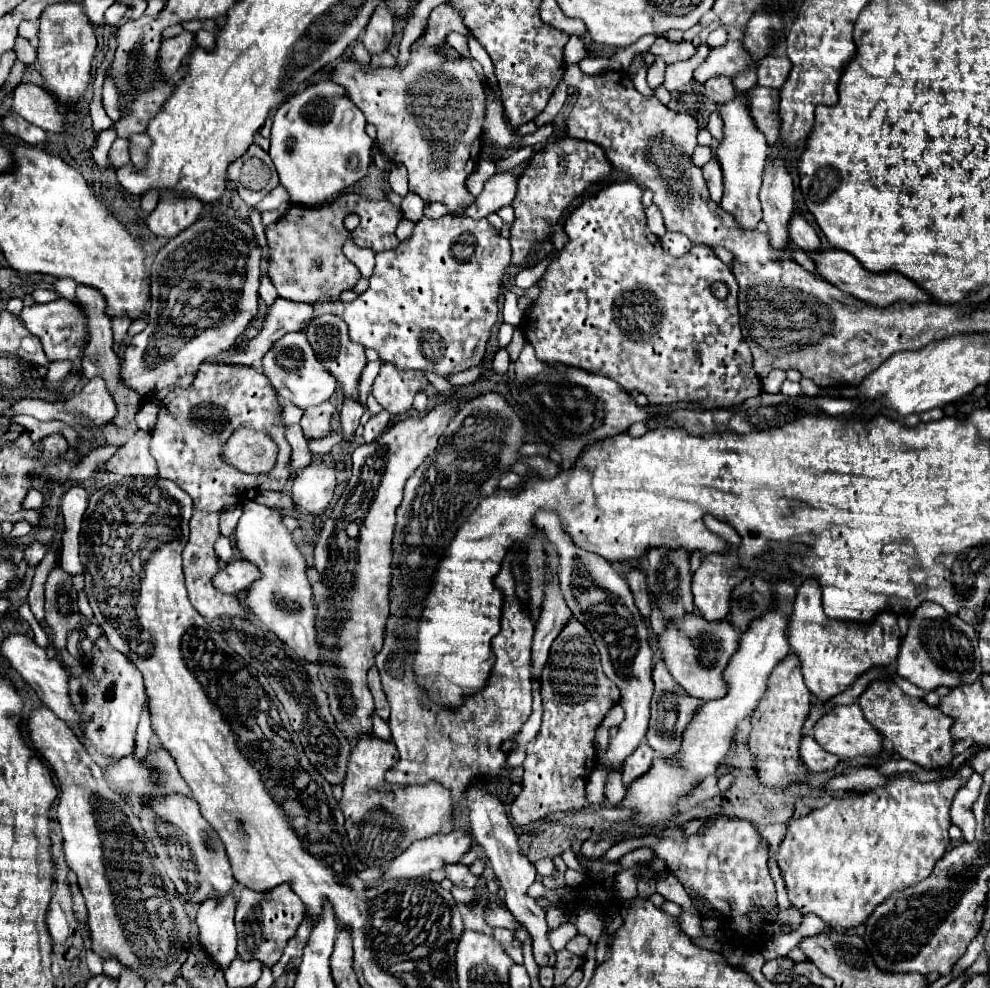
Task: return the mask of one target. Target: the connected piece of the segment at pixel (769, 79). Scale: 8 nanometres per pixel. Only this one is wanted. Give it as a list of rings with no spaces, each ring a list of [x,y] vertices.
[[[774,52],[764,56],[756,68],[758,86],[780,90],[790,74],[790,60],[784,52]]]

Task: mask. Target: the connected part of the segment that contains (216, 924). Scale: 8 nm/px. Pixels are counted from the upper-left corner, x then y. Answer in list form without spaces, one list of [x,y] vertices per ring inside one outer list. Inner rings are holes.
[[[232,892],[228,898],[210,898],[202,902],[196,912],[200,942],[220,968],[228,968],[236,958],[236,902],[238,894]]]

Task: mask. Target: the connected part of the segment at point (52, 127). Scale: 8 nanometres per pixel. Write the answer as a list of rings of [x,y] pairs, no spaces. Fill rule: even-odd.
[[[22,82],[14,88],[12,100],[12,108],[16,114],[44,128],[46,132],[72,132],[72,128],[66,128],[64,118],[58,112],[56,98],[46,88]]]

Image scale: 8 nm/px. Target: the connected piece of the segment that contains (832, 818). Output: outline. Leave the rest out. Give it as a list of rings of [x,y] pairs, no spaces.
[[[968,760],[952,776],[942,776],[936,782],[916,782],[910,772],[898,772],[888,776],[886,786],[866,792],[846,790],[842,796],[832,798],[832,802],[824,808],[790,818],[788,834],[778,846],[776,860],[782,870],[792,906],[802,910],[802,914],[812,912],[820,916],[832,928],[852,928],[866,922],[872,910],[892,892],[904,890],[928,878],[936,862],[950,846],[948,828],[952,800],[972,774],[974,768],[968,764]]]

